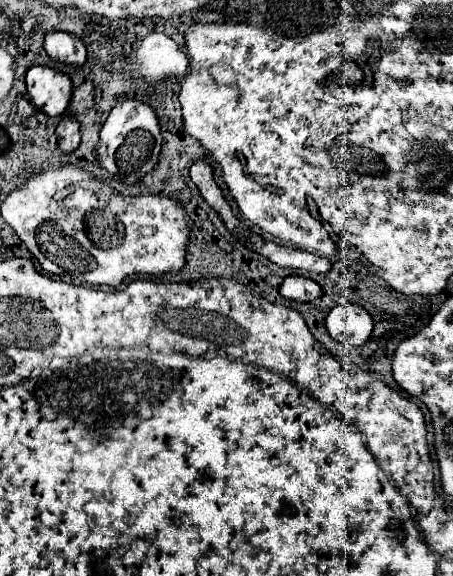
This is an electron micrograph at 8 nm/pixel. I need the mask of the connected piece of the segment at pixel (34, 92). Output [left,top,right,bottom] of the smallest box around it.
[26,66,72,116]

